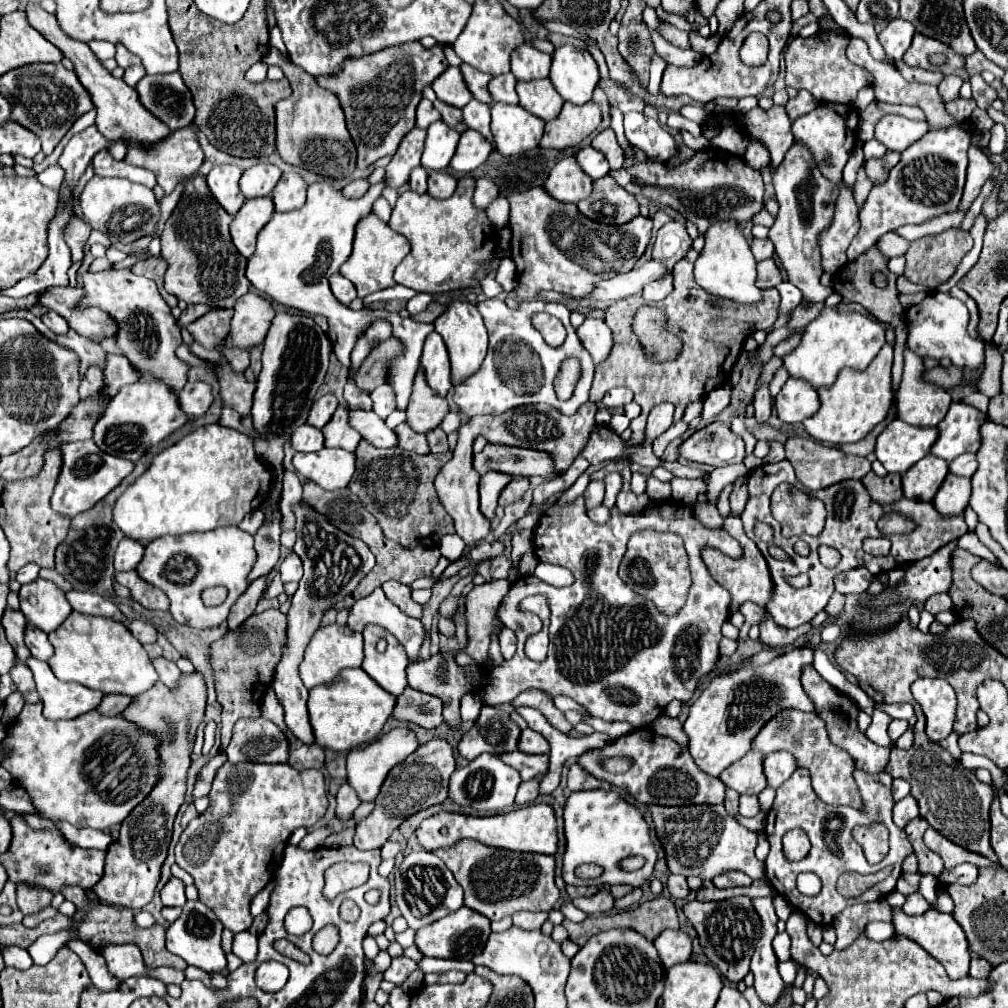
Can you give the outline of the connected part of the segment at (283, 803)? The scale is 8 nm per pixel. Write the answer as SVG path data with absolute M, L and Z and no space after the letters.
M224 763L214 777L210 791L210 807L192 819L176 845L176 863L194 877L200 901L208 905L225 928L234 933L248 930L254 920L250 913L252 897L262 891L280 867L282 851L288 837L298 827L312 827L328 809L324 775L320 771L296 771L288 763Z

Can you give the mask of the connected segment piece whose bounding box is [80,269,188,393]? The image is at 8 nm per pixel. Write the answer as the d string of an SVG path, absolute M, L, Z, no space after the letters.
M112 269L100 273L86 273L84 289L86 299L80 303L80 307L102 307L120 323L116 343L130 359L130 363L136 365L136 369L140 369L142 373L154 373L176 393L182 391L184 383L188 381L188 365L180 361L174 353L176 347L182 343L180 327L176 327L176 319L172 317L170 305L158 293L156 283L152 279L134 275L130 269Z

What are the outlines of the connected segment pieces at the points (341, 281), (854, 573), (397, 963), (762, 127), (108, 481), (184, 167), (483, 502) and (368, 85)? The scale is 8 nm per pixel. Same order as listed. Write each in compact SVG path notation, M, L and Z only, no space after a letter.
M334 273L330 277L330 287L332 287L332 293L338 301L342 301L344 305L350 305L350 301L356 297L356 287L352 281L348 281L346 277L342 277L340 273Z
M864 567L860 569L852 569L852 571L844 571L840 575L834 577L834 589L842 595L850 595L850 593L864 593L870 585L870 581L874 579L872 573L868 573Z
M396 957L396 959L392 959L390 969L384 973L384 979L396 983L396 985L402 985L402 981L404 981L416 967L418 967L416 961L408 959L408 957Z
M774 105L768 113L762 111L760 107L752 109L746 117L746 123L742 123L740 127L748 129L750 137L756 137L766 143L772 159L772 169L776 169L776 163L784 159L788 147L794 141L788 115L784 107L778 107L778 105Z
M92 439L86 441L74 441L62 445L62 455L64 455L64 467L58 479L58 485L54 487L52 495L52 509L66 515L66 517L76 517L82 511L88 511L94 507L100 499L104 499L124 477L128 477L134 469L134 463L128 459L120 459L114 455L108 455Z
M186 127L186 129L180 129L180 131L174 131L170 137L166 137L164 141L160 141L152 149L130 147L124 161L130 163L130 165L138 165L138 167L150 169L156 175L156 183L164 189L164 193L172 193L172 189L180 183L180 179L192 177L200 169L200 165L204 161L204 151L202 151L202 147L198 143L196 131Z
M488 471L488 475L482 475L480 479L480 511L486 519L494 517L496 505L498 505L498 495L510 481L510 475L498 473L498 471Z
M420 43L388 47L388 51L346 63L344 71L336 77L318 79L320 85L338 95L344 107L346 125L358 149L358 169L366 169L384 155L394 155L402 137L414 129L416 107L422 99L424 85L432 85L448 67L442 49L444 45L426 49Z

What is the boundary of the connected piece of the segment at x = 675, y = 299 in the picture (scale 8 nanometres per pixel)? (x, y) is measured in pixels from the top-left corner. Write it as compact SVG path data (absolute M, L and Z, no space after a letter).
M688 249L688 253L674 265L674 291L658 303L660 309L668 311L672 327L676 327L684 339L684 355L680 355L680 359L674 359L674 363L648 363L648 359L640 355L640 343L636 343L636 335L632 331L632 317L636 309L644 305L644 299L640 295L632 295L612 303L610 307L604 307L604 323L612 329L614 343L608 357L596 365L590 401L601 401L608 389L618 385L632 389L634 401L642 407L642 415L630 423L632 431L644 431L650 409L662 401L676 405L674 419L678 421L690 401L696 401L720 385L720 373L726 373L724 367L736 365L746 337L758 329L772 327L778 317L780 297L776 289L762 289L762 299L754 305L739 305L720 298L716 305L710 305L715 297L712 299L712 295L694 281L696 257L698 253L694 249Z

